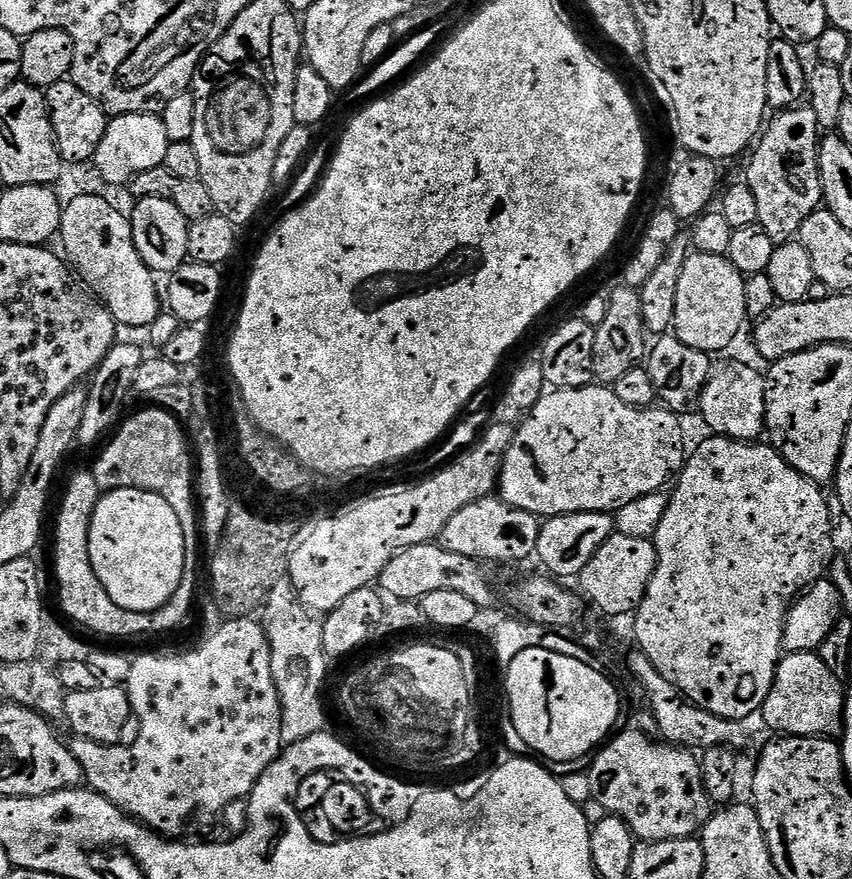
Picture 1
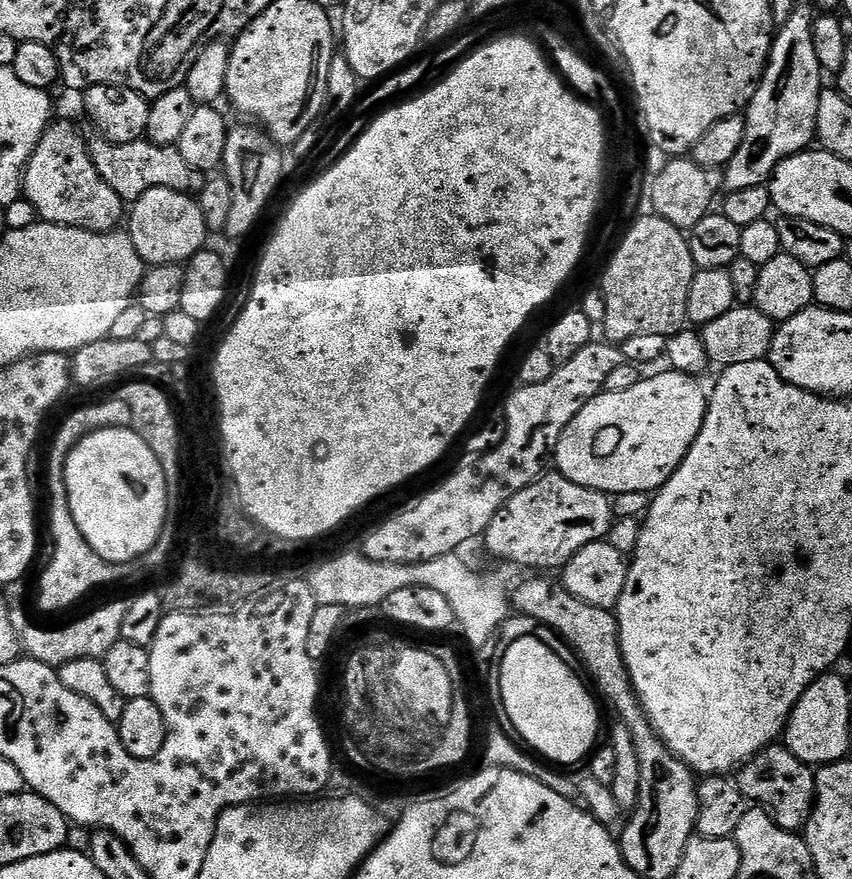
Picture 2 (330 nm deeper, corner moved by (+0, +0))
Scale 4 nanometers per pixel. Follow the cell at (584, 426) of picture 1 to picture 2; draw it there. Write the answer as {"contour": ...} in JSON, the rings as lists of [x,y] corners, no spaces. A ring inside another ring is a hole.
{"contour":[[[667,370],[657,376],[648,376],[629,388],[617,392],[605,390],[598,393],[566,426],[562,438],[554,449],[555,471],[578,486],[586,486],[595,492],[602,492],[615,498],[622,494],[646,492],[655,494],[678,470],[686,458],[690,446],[698,438],[708,413],[709,393],[699,383],[697,377],[684,372]]]}

